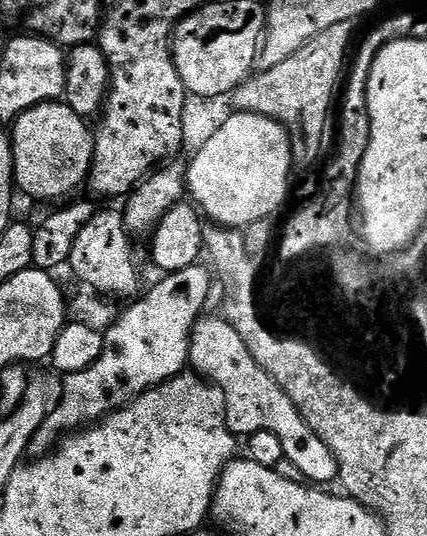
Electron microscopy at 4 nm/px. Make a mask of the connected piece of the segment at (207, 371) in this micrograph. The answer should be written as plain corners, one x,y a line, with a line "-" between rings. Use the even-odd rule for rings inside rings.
203,318
194,325
194,331
190,334
189,367
197,375
209,380
214,387
221,390
226,403
226,424
231,432
235,437
249,438
260,430
268,430
272,434
276,434
276,438
280,438
280,446
284,446
288,464
291,464
299,472
297,475
303,481
314,486
330,486
326,484
335,483
338,480
338,463
332,450
328,450
328,446
324,446
324,442
320,442
320,438
316,438
312,426
308,426
308,422
304,422
304,418
296,410
296,406
290,401
288,394
284,394
284,390
270,377
270,373
261,368
256,362
256,358
252,358
248,346
244,346
244,338
240,338
240,334
236,334
236,330
226,319
217,319

